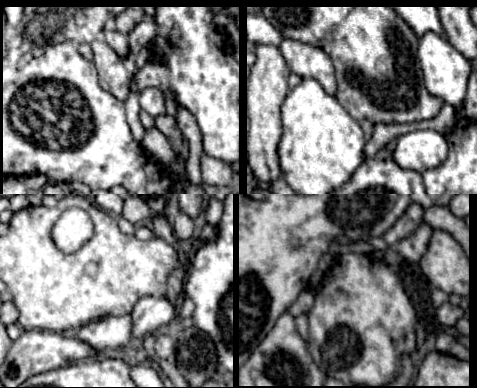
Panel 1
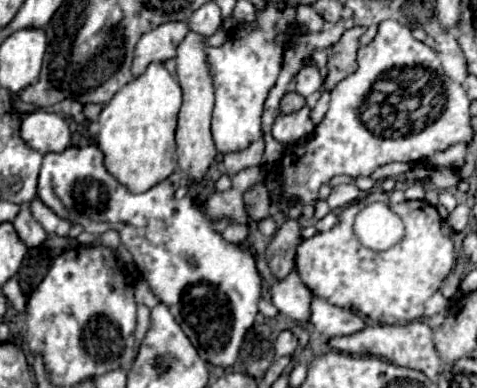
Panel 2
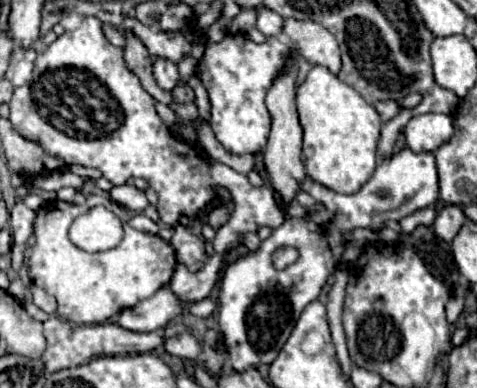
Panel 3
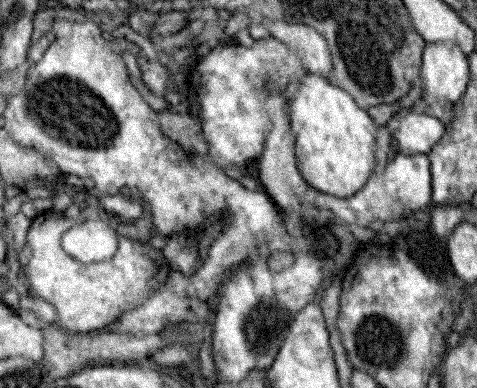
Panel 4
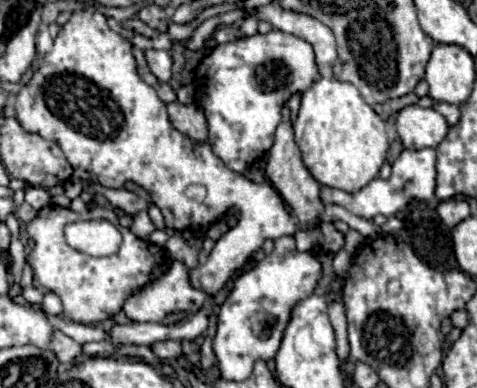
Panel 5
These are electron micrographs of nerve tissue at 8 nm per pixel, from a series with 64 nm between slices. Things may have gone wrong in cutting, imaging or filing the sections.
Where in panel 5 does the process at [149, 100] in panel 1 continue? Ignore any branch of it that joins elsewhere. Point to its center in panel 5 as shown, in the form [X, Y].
[160, 62]

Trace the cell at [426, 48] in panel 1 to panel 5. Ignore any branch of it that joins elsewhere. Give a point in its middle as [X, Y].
[450, 69]

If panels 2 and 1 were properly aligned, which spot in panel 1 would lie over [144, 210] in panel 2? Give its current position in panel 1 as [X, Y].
[303, 217]

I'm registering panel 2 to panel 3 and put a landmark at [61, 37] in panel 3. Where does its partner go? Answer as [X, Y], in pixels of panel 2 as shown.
[415, 37]

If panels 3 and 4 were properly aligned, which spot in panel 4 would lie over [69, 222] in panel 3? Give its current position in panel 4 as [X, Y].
[64, 231]

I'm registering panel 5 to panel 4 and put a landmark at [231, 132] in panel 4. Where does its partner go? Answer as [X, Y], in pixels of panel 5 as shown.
[238, 126]

